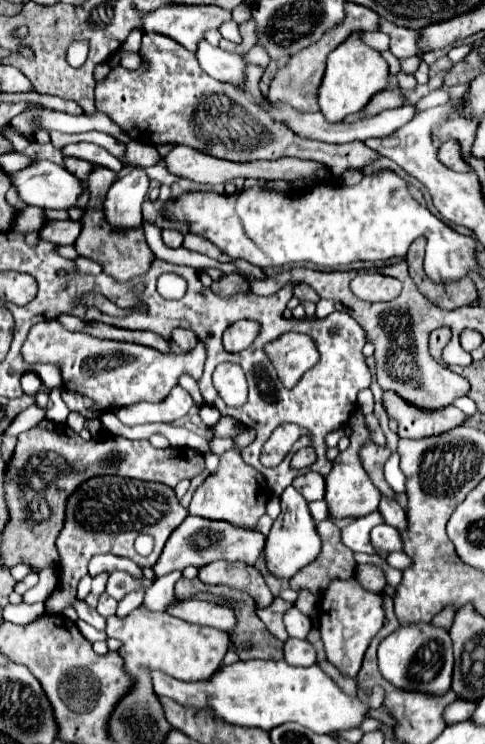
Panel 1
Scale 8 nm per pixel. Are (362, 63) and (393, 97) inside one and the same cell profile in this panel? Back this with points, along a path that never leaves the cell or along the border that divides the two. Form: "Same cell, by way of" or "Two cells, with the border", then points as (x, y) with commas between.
Two cells, with the border (344, 121), (346, 117), (364, 109), (375, 94), (388, 89), (392, 83)

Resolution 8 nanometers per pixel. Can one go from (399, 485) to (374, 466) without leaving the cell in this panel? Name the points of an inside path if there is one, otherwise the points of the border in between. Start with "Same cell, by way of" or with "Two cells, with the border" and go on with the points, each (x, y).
Two cells, with the border (391, 454), (391, 457), (384, 465), (384, 475), (394, 493)

